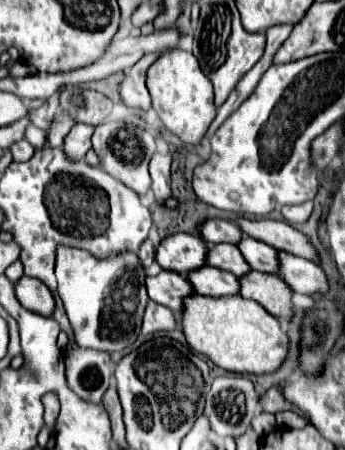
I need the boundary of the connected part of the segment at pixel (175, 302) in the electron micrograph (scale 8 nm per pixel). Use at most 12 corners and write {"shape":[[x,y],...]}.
{"shape":[[165,269],[147,277],[151,301],[183,311],[183,297],[193,293],[181,273]]}

